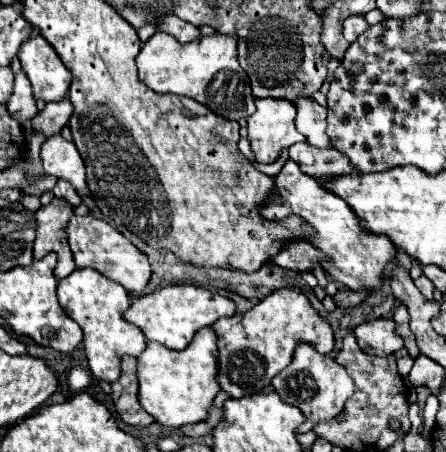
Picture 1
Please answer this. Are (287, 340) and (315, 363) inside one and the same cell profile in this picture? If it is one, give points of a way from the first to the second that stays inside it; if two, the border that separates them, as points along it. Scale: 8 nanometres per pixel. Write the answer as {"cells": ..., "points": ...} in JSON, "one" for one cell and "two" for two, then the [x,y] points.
{"cells":"two","points":[[272,384],[273,378],[291,364],[299,344],[311,344],[320,353],[329,355]]}

